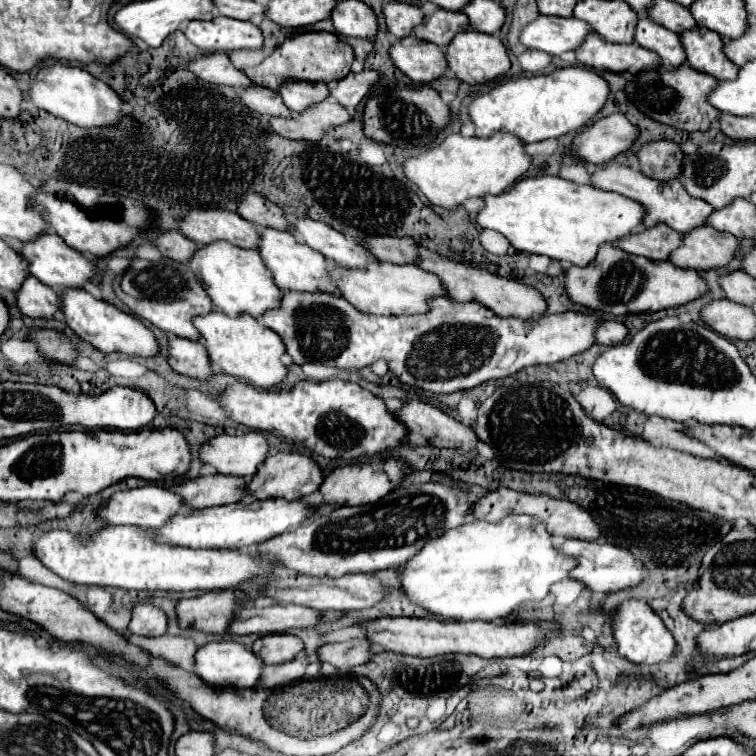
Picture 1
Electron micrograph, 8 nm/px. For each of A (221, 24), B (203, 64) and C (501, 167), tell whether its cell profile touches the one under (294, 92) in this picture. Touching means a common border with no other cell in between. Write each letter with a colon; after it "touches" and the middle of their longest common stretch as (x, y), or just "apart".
A: apart
B: apart
C: apart

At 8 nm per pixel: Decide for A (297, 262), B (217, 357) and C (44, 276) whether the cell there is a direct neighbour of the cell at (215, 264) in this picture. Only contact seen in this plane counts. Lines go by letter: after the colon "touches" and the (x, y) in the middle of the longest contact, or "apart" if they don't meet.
A: touches (268, 271)
B: touches (234, 316)
C: apart

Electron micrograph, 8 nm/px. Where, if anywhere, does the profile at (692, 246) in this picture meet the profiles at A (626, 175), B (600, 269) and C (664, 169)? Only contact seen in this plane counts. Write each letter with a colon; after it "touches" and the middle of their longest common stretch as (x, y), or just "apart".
A: touches (695, 228)
B: touches (684, 268)
C: apart

